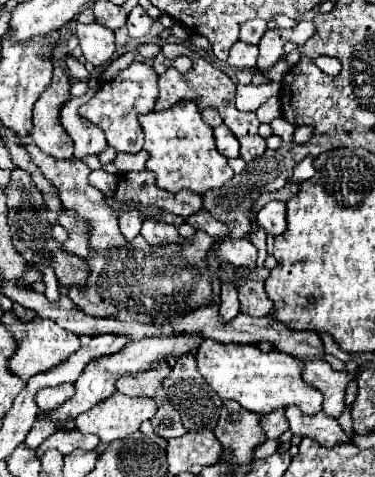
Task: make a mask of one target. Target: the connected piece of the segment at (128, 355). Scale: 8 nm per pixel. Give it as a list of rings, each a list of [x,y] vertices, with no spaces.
[[[173,335],[173,337],[159,337],[159,339],[145,337],[141,341],[129,341],[127,347],[123,347],[113,357],[101,357],[101,361],[93,361],[93,365],[87,365],[85,373],[81,373],[81,377],[75,383],[75,387],[77,387],[75,395],[65,405],[55,409],[51,413],[51,419],[53,421],[65,421],[69,417],[75,419],[79,413],[85,413],[85,411],[89,411],[89,407],[95,407],[99,401],[107,399],[115,391],[115,381],[121,375],[139,375],[139,373],[155,367],[157,363],[167,361],[169,355],[181,357],[181,355],[189,353],[199,343],[201,343],[201,337],[197,337],[197,335]]]

